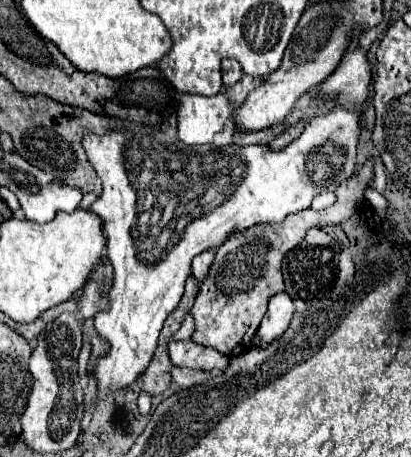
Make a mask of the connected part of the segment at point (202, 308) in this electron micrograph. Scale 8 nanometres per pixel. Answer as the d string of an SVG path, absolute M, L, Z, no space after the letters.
M369 159L359 173L351 175L349 181L343 181L337 189L337 201L321 211L305 209L289 215L281 223L259 223L243 231L233 231L221 247L217 247L217 255L213 265L209 267L207 277L201 281L199 293L195 297L195 305L191 307L191 317L195 319L195 331L191 341L213 347L227 357L237 357L249 351L251 339L257 333L257 327L267 311L267 301L277 291L283 291L283 275L281 275L281 261L287 251L297 247L305 237L309 227L325 227L329 223L341 223L349 219L359 203L363 201L363 189L369 185L373 175L373 161Z

